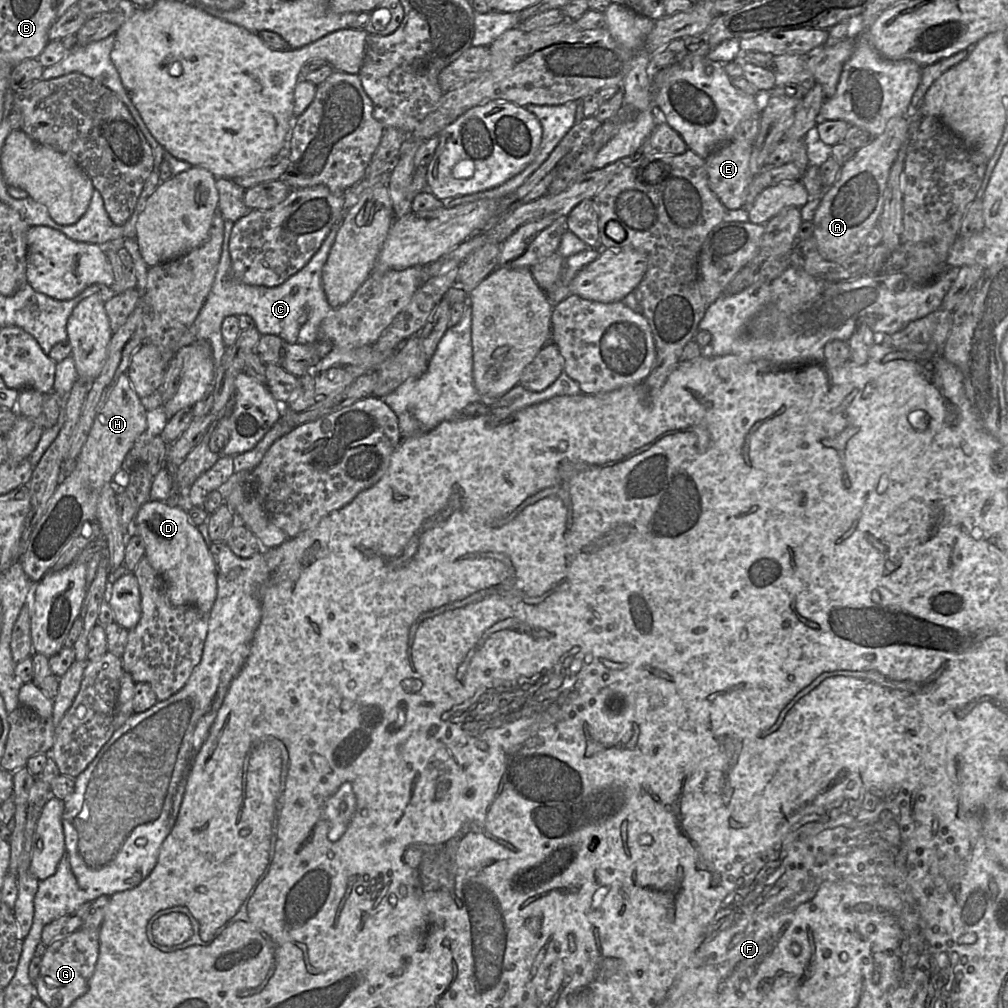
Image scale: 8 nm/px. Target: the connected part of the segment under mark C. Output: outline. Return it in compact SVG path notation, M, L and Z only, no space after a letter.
M340 219L331 228L327 238L310 261L284 283L275 287L248 285L234 278L229 254L229 240L234 223L225 220L224 240L214 283L194 323L196 339L206 341L211 348L215 369L220 364L226 349L221 328L224 319L228 316L248 315L254 319L256 328L261 335L276 335L289 344L306 340L312 344L321 339L321 322L333 310L327 302L322 287L322 269L342 225L342 220Z

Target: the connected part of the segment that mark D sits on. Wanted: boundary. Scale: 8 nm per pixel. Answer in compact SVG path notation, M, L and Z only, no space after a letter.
M150 500L137 512L131 534L143 539L145 556L163 579L167 598L173 606L193 605L203 613L211 612L217 596L217 566L208 545L198 527L191 522L187 511L169 506L164 501Z

